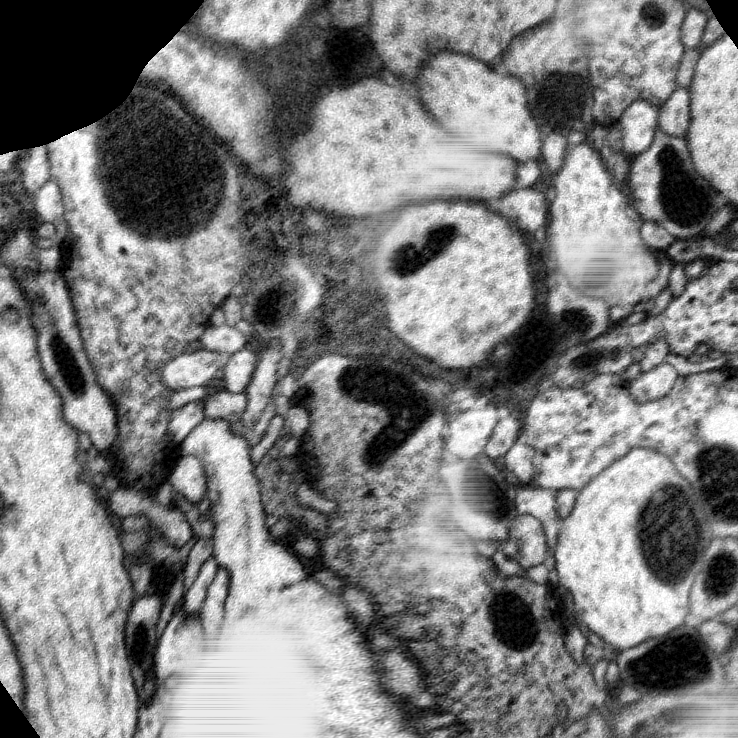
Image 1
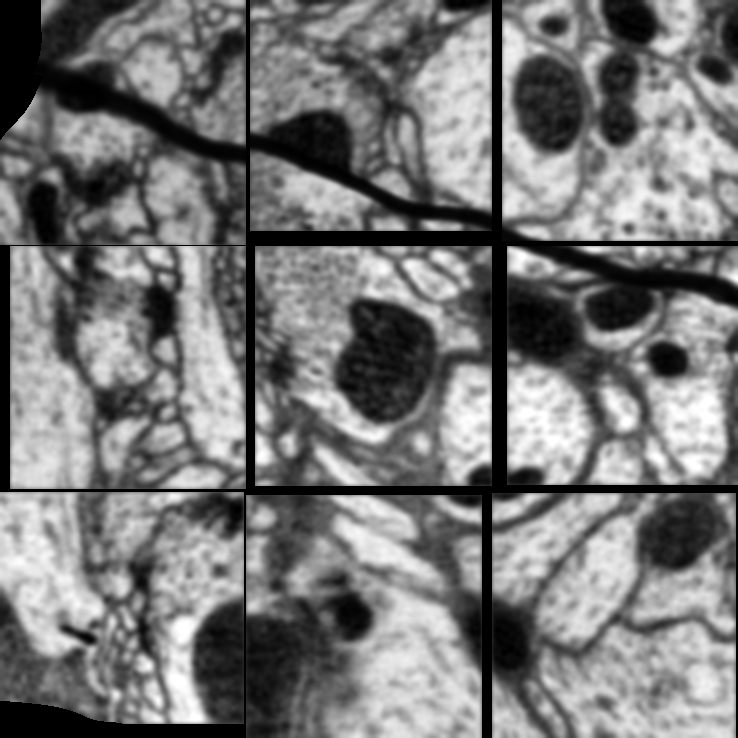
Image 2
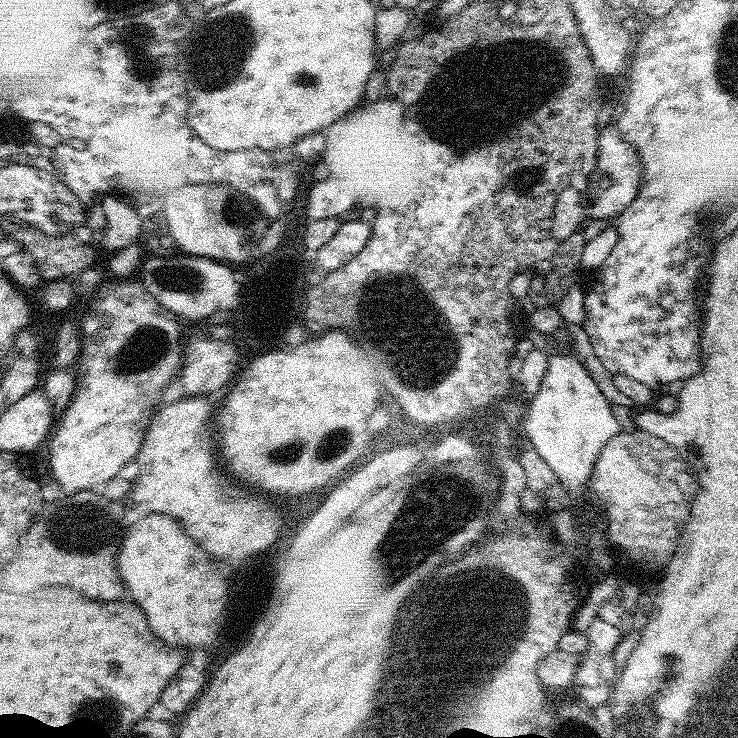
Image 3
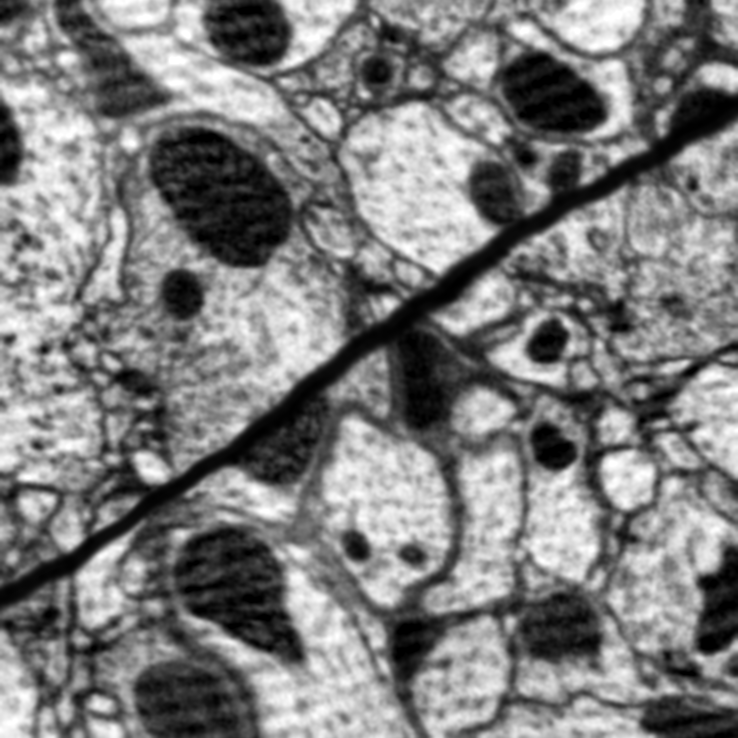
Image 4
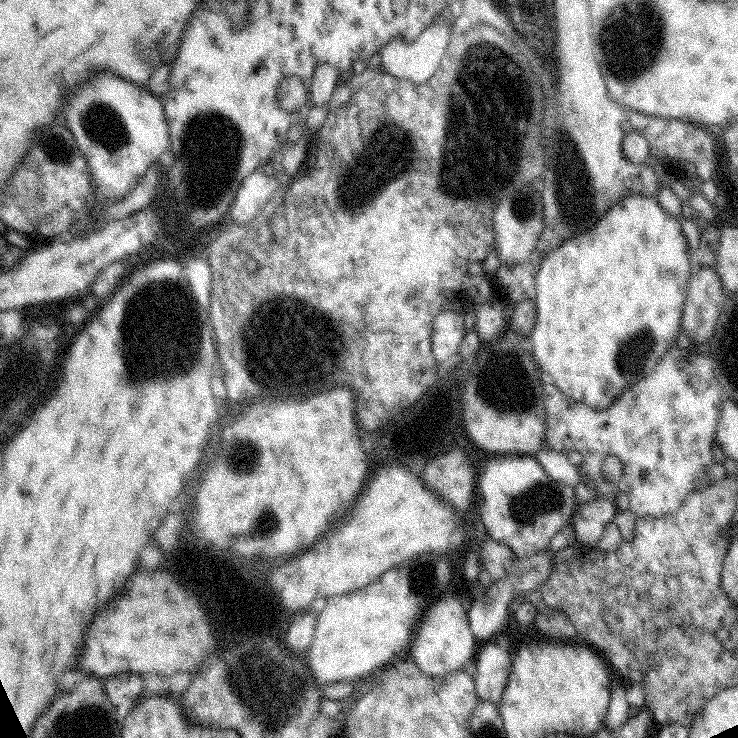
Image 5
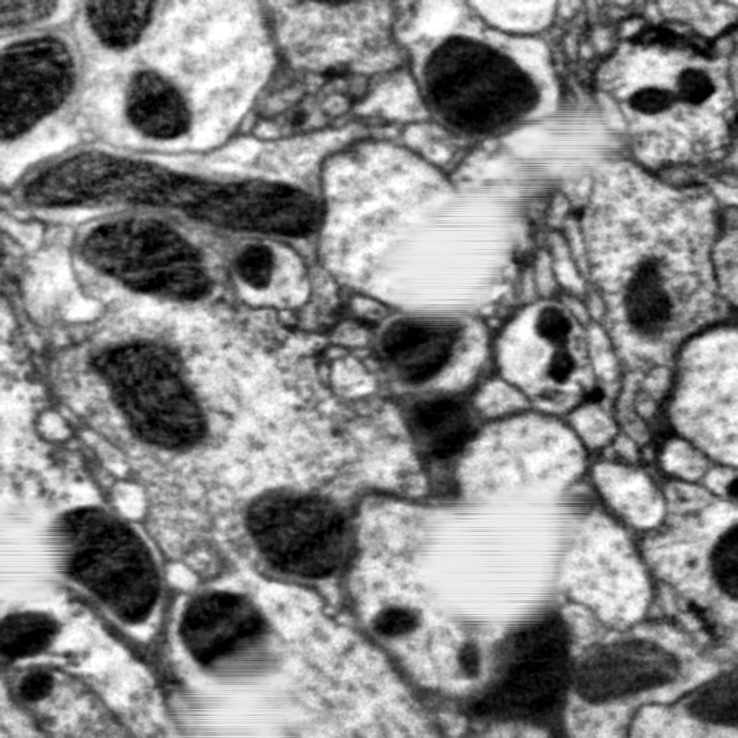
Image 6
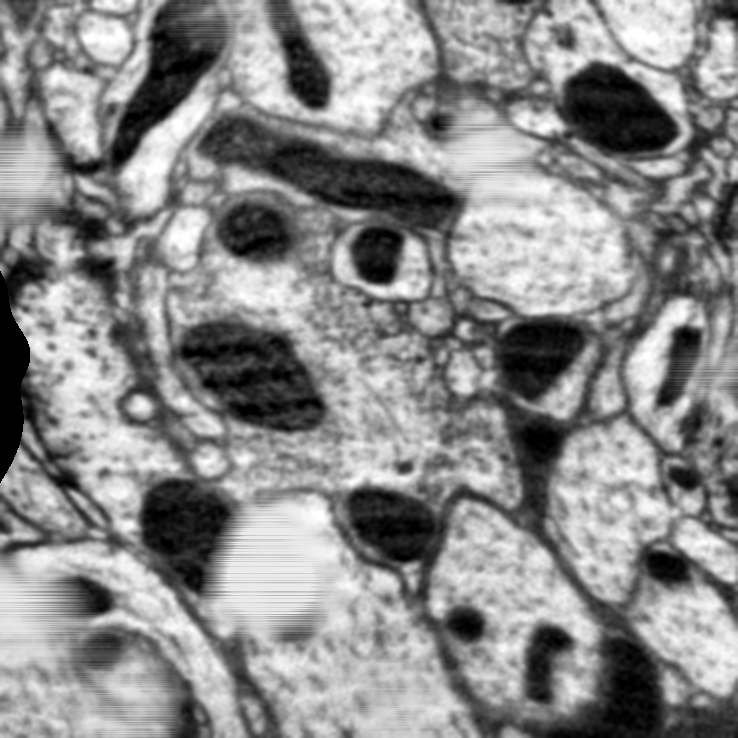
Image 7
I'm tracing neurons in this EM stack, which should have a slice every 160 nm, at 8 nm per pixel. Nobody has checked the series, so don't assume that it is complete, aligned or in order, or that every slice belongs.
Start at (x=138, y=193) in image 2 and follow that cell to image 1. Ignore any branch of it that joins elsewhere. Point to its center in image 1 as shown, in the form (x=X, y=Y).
(x=182, y=644)

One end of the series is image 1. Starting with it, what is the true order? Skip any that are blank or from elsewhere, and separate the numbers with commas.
1, 2, 3, 4, 5, 6, 7

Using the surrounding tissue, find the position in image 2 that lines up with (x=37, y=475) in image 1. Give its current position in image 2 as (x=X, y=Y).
(x=29, y=480)

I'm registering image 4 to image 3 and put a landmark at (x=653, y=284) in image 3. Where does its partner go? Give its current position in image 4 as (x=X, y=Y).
(x=13, y=369)

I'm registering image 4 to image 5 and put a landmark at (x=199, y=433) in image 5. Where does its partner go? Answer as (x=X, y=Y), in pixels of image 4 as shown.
(x=324, y=588)

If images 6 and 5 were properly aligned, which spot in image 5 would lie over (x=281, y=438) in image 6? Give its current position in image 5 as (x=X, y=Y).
(x=356, y=306)

